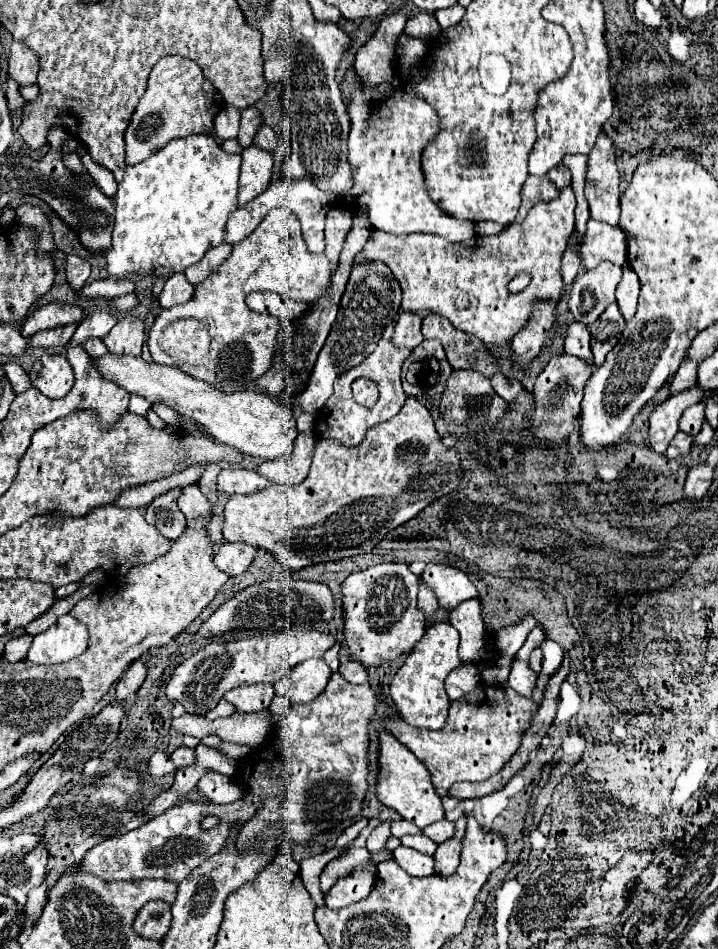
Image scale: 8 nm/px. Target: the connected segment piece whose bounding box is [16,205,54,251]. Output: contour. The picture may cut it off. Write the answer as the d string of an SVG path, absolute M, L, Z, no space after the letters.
M20 205L16 209L16 221L20 221L20 225L28 225L34 227L40 233L40 251L52 251L54 241L52 241L52 227L48 217L42 213L40 207L34 205Z

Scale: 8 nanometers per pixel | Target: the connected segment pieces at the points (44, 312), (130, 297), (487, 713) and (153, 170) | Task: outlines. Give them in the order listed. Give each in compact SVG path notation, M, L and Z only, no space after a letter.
M48 303L40 309L36 309L30 317L26 317L20 333L24 337L32 337L38 331L44 331L48 327L60 327L70 323L80 323L84 319L84 309L68 303Z
M128 293L128 295L122 295L118 297L116 301L110 301L110 307L116 307L116 311L130 311L138 305L138 295L136 293Z
M494 681L480 683L472 693L450 701L446 725L438 731L408 725L396 709L384 715L382 723L386 731L390 731L426 765L426 769L430 771L432 785L440 795L446 795L456 781L478 783L496 775L518 751L520 739L532 723L536 709L536 701L516 693L506 681Z
M190 135L170 141L164 149L140 165L126 167L124 179L118 183L114 197L116 223L112 233L112 247L104 253L108 273L118 279L132 273L170 277L198 263L212 247L218 247L224 239L224 225L228 215L236 209L240 161L240 155L224 153L212 135Z

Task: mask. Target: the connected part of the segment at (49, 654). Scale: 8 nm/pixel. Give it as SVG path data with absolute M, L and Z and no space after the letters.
M62 615L52 627L34 637L28 659L38 665L66 663L88 647L88 629L72 615Z

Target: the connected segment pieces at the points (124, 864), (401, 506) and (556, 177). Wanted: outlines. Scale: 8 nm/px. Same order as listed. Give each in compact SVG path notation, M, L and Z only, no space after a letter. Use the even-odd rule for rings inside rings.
M184 801L166 809L162 815L146 821L142 827L126 833L108 837L104 843L92 847L86 857L82 869L100 877L100 879L118 879L118 881L136 881L136 879L168 879L168 881L182 881L188 877L196 867L200 867L208 857L216 855L226 847L230 829L236 823L246 823L254 817L256 807L246 801L234 801L228 805L216 803L192 803ZM204 817L216 817L218 825L214 829L202 829L200 821Z
M414 397L408 399L408 405L404 405L404 411L400 411L396 417L392 417L390 421L386 423L380 423L380 425L374 425L370 431L368 431L368 439L364 439L360 445L356 447L344 447L340 445L338 441L332 441L332 439L318 439L316 443L316 453L314 453L314 459L312 459L312 469L310 469L310 475L304 483L300 485L272 485L264 491L258 491L258 493L250 493L250 495L232 495L224 507L224 541L244 541L244 543L250 543L254 547L262 547L266 549L268 553L274 553L278 557L278 561L288 569L288 571L300 571L308 565L316 565L316 563L328 563L328 561L338 561L338 559L346 559L346 557L352 557L352 555L362 555L362 553L370 553L382 539L388 531L404 525L406 521L414 519L422 509L426 509L428 505L432 505L436 499L440 499L442 495L450 493L456 489L456 485L460 485L460 479L464 475L464 469L462 469L462 463L460 463L460 455L456 449L450 449L450 447L444 447L442 443L442 437L436 433L436 427L434 427L434 419L432 419L432 413L420 403L416 401Z
M556 165L556 169L550 169L548 177L556 183L558 189L564 189L564 187L568 187L572 183L572 175L570 175L568 167L564 167L564 165Z

